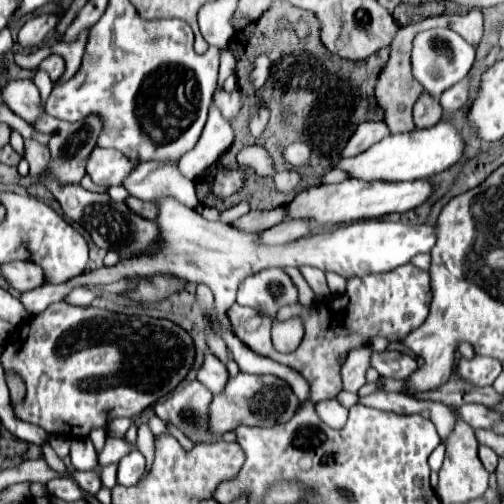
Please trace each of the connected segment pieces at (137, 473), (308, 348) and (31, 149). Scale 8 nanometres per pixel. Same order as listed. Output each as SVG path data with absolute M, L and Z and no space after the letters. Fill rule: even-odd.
M132 450L128 456L124 456L118 466L118 484L136 486L144 472L144 464L146 460L138 450Z
M412 264L400 266L400 268L396 268L392 272L384 272L384 274L350 278L346 292L342 296L334 296L330 300L318 302L314 306L314 310L304 308L300 304L292 304L292 306L284 306L278 312L280 322L290 320L290 318L300 318L304 322L304 338L302 338L300 346L288 354L276 352L276 348L272 346L272 338L270 338L272 322L268 316L262 316L248 306L234 304L228 310L228 318L234 326L236 336L250 350L300 372L310 386L308 400L312 404L318 404L320 400L336 398L336 394L342 390L338 358L346 356L350 350L354 350L358 346L364 346L374 336L386 336L390 342L398 342L408 332L412 332L424 324L424 320L428 318L428 312L430 312L430 298L432 298L430 274L414 268Z
M32 138L24 140L24 158L30 164L30 174L32 176L44 174L44 170L48 166L48 156L50 156L48 146L44 146L44 144L40 144L38 140L32 140Z

